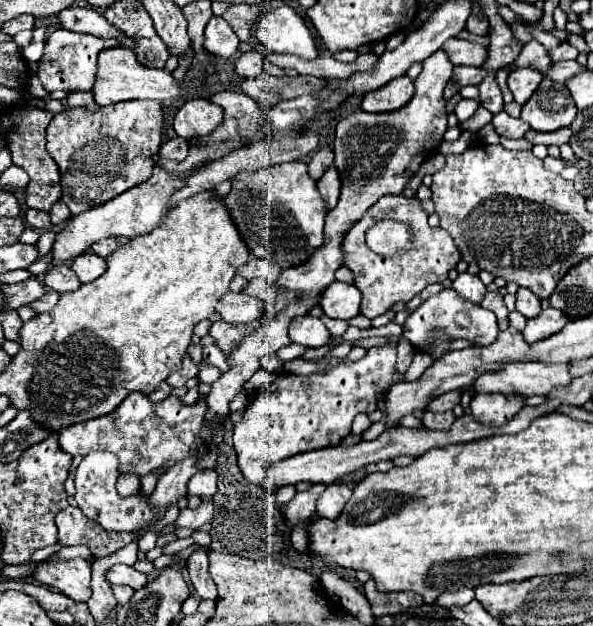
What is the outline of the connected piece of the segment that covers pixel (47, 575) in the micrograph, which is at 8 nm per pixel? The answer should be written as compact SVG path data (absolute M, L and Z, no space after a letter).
M86 559L42 563L32 577L36 583L52 587L76 603L90 599L90 565Z

